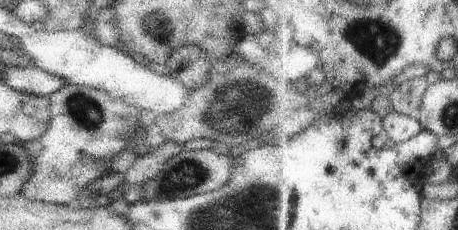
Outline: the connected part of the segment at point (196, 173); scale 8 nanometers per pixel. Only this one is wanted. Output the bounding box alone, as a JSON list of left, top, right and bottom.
[141,148,233,200]

